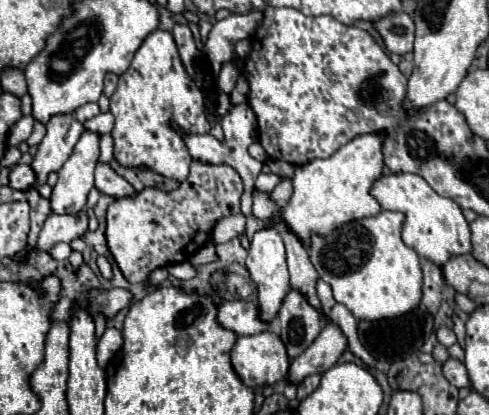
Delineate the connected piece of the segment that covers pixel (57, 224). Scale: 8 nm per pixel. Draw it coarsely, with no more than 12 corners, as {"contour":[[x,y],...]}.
{"contour":[[84,211],[48,215],[36,249],[50,251],[88,231]]}

